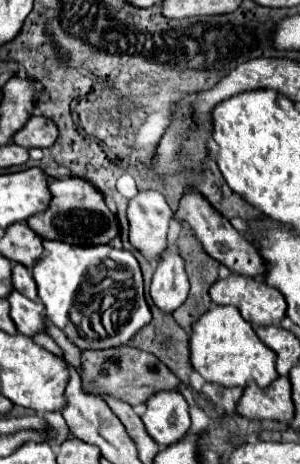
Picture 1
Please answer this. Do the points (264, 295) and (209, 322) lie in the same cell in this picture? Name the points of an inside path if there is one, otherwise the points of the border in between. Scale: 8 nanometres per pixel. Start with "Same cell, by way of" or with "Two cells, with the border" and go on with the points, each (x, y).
Two cells, with the border (213, 305), (235, 306), (241, 312), (241, 316), (256, 329)

